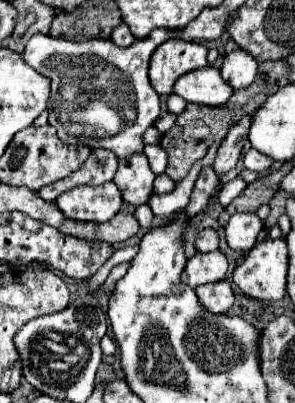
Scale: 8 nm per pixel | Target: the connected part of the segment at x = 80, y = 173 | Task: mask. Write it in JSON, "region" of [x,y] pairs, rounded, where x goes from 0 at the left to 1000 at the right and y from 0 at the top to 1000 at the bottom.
{"region":[[[312,372],[298,397],[237,437],[183,452],[176,462],[149,462],[129,481],[136,491],[176,501],[190,496],[210,476],[237,471],[237,467],[258,467],[258,462],[278,462],[278,457],[312,457],[312,462],[332,462],[332,457],[353,457],[353,452],[373,452],[393,432],[393,417],[400,417],[400,392],[393,382],[380,382],[373,372]]]}

